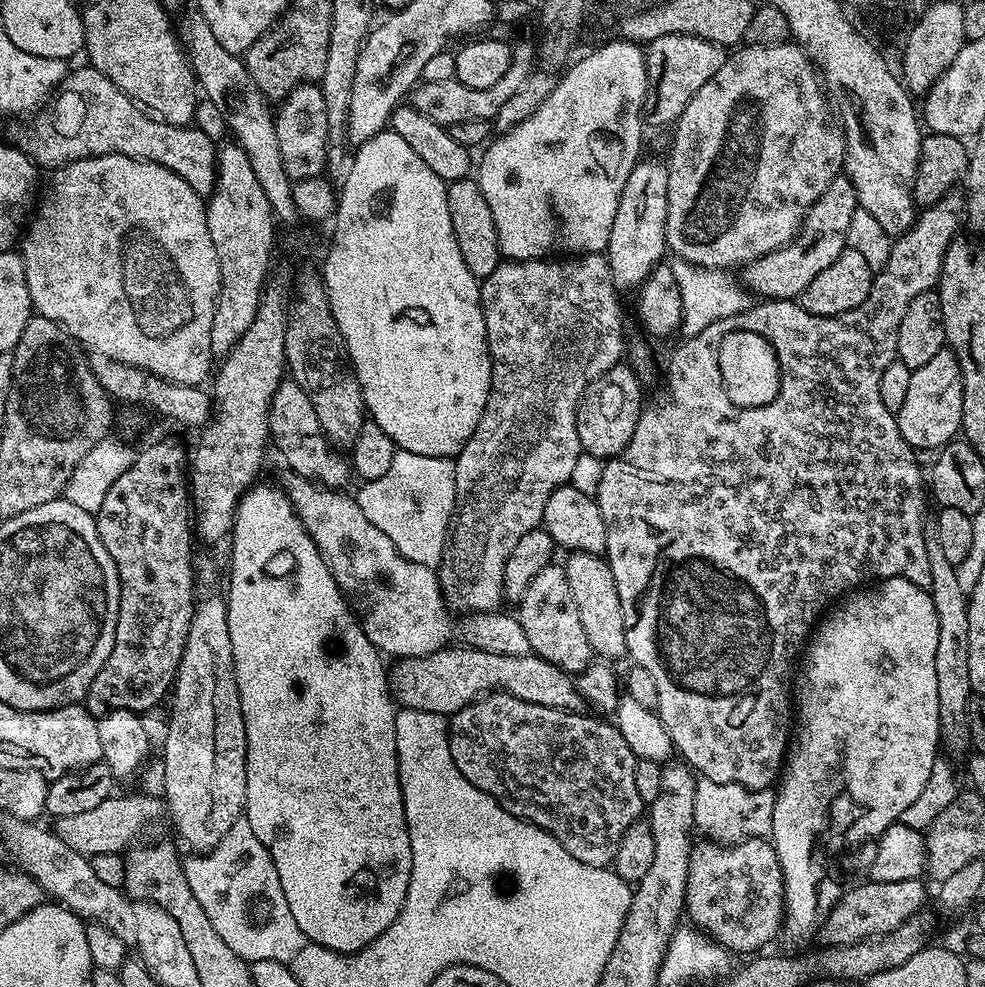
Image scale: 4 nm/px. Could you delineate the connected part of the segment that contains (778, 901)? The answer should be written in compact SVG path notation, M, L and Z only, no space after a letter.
M757 838L754 840L744 840L740 844L729 844L721 846L715 842L704 842L708 844L693 843L692 853L688 858L688 877L686 878L686 890L684 891L684 912L686 913L693 925L699 928L709 940L715 944L721 944L729 953L735 952L752 952L748 954L756 954L764 948L776 935L781 935L782 925L784 922L784 886L785 882L780 873L780 863L778 862L778 854L772 848L771 839Z

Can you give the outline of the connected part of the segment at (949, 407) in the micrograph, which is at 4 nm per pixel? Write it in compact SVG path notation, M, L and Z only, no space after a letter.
M945 346L938 354L934 354L934 358L930 358L930 362L912 369L906 398L894 415L902 438L906 438L906 442L913 450L921 450L920 448L939 450L948 441L957 439L962 422L962 370L958 366L958 358L952 353L951 348Z

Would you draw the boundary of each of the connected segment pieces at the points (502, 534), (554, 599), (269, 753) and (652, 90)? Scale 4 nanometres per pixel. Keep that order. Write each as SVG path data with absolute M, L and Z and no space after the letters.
M590 252L575 258L541 258L539 260L510 260L501 262L494 270L494 274L487 276L480 285L480 301L482 302L482 310L486 318L486 334L488 335L488 349L492 355L492 389L488 395L488 405L482 414L482 418L478 422L478 426L474 430L474 434L470 438L470 442L466 442L466 446L462 451L454 457L456 465L456 511L450 521L450 531L448 533L448 543L444 546L444 557L440 560L438 565L438 575L440 577L440 589L444 592L445 601L449 609L456 610L456 608L465 608L465 613L471 614L473 612L490 612L501 607L504 600L504 575L506 574L506 558L510 558L510 550L514 550L514 546L518 546L518 538L522 538L522 534L526 534L530 530L541 527L544 511L548 505L548 499L555 494L556 489L562 484L569 483L571 474L574 471L574 466L578 461L582 449L580 446L580 439L578 438L578 426L576 425L576 413L580 407L580 399L584 397L584 392L588 389L588 384L594 382L606 370L610 370L616 364L621 363L624 352L624 324L620 321L620 300L616 297L618 293L617 285L612 283L612 265L607 255Z
M553 562L542 568L530 582L517 605L516 617L529 639L532 652L569 674L579 674L593 661L594 653L586 639L577 603L570 591L563 565Z
M257 482L245 492L240 500L240 505L236 511L236 521L232 524L230 533L230 541L232 540L232 565L228 568L228 576L226 572L226 599L228 601L228 629L230 630L230 642L232 643L232 653L234 654L234 674L236 675L236 685L238 686L238 694L240 695L240 705L242 706L242 718L246 726L246 802L244 810L246 818L250 822L250 826L254 829L254 834L258 838L258 842L262 842L262 846L266 846L266 850L270 854L270 858L274 862L274 866L278 870L278 882L282 882L282 894L286 894L286 902L290 906L290 914L294 914L294 922L298 922L298 930L302 930L305 941L313 944L321 944L335 952L349 953L362 950L370 942L374 942L374 938L378 938L378 934L382 934L390 926L390 922L394 922L394 918L398 918L398 914L404 905L406 898L406 890L410 882L410 874L412 873L412 855L410 854L410 834L406 826L406 814L404 813L404 795L400 789L400 771L398 770L398 758L396 757L396 714L397 705L394 703L390 695L390 680L386 672L386 664L382 659L382 654L372 645L370 638L366 638L366 634L362 630L360 621L356 619L356 613L353 612L351 605L345 603L344 594L340 591L318 546L314 546L314 542L310 538L310 534L302 526L300 517L296 515L296 507L288 501L288 495L284 493L283 487L272 484L263 484Z
M666 34L650 41L644 54L648 75L648 93L644 99L647 123L656 128L663 124L675 125L682 110L686 110L686 102L690 102L690 98L694 98L694 94L698 94L698 90L702 90L718 70L722 70L725 59L726 52L721 45L690 34Z

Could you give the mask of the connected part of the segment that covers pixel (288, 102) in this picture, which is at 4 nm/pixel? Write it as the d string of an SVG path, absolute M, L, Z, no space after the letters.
M319 83L300 84L290 95L284 97L279 108L275 113L276 133L286 174L293 178L321 175L328 167L329 142L326 98L322 98Z

